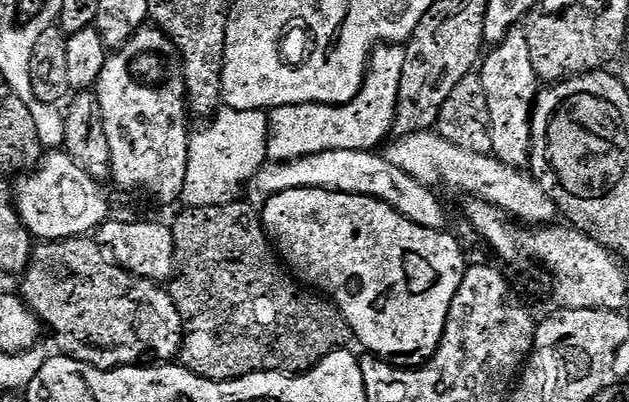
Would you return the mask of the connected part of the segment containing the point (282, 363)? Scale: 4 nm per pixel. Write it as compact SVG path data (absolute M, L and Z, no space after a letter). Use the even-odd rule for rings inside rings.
M229 202L225 204L206 205L204 207L188 206L183 210L185 212L182 213L176 221L171 221L170 224L173 234L173 272L171 279L168 280L166 284L166 291L168 295L171 296L174 306L178 310L180 321L184 324L182 347L178 353L179 363L183 365L183 367L193 372L198 378L218 381L237 380L240 376L249 376L255 372L303 374L315 368L316 365L319 364L321 360L326 359L331 352L345 347L344 339L349 339L350 333L348 331L348 323L344 320L344 316L336 309L335 304L329 302L323 295L313 294L311 291L305 290L285 271L281 261L278 259L277 253L274 251L273 245L266 239L262 216L257 209L255 212L248 204Z

